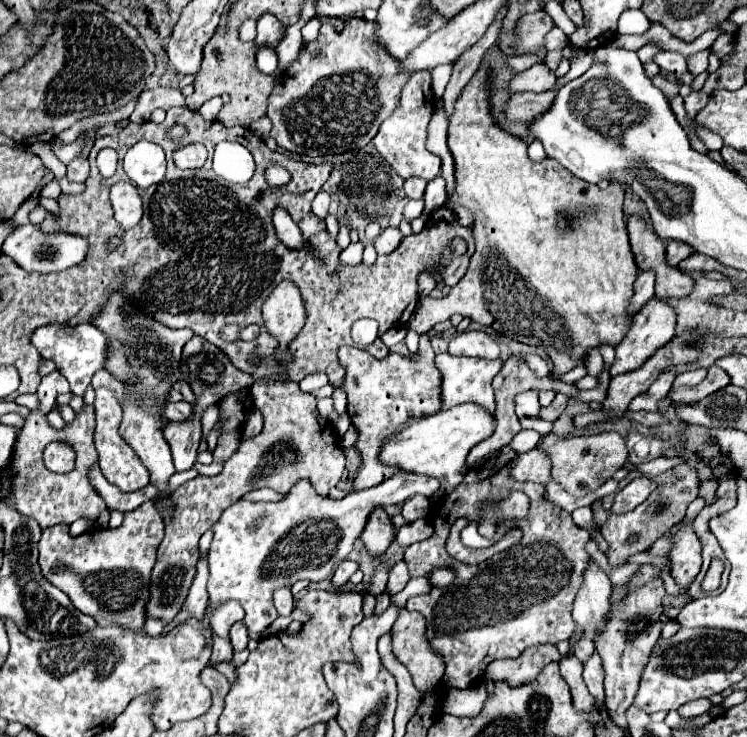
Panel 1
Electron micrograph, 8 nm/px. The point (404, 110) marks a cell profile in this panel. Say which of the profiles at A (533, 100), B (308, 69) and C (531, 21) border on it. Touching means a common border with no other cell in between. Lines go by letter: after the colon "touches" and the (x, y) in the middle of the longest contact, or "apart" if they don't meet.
A: apart
B: touches (395, 109)
C: apart

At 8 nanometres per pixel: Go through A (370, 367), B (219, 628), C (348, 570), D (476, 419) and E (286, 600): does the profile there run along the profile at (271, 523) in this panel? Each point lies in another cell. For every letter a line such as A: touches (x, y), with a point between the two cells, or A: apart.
A: touches (374, 485)
B: touches (222, 604)
C: touches (335, 568)
D: touches (422, 475)
E: touches (272, 598)

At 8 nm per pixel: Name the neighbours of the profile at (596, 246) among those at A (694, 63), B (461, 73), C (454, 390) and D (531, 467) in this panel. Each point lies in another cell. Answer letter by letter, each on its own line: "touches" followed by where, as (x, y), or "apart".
A: apart
B: touches (463, 87)
C: apart
D: apart

